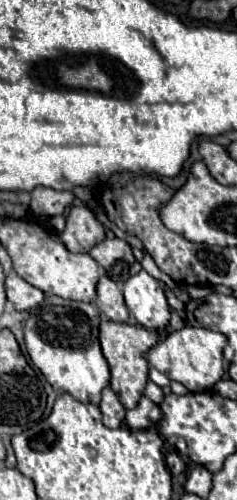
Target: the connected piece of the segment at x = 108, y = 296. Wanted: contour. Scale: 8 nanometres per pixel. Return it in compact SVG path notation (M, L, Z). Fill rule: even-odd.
M103 276L97 284L97 308L113 322L129 320L129 310L125 306L123 292L109 276Z

